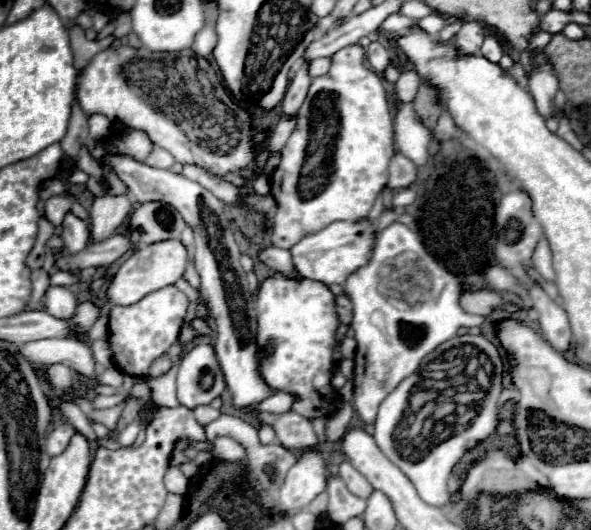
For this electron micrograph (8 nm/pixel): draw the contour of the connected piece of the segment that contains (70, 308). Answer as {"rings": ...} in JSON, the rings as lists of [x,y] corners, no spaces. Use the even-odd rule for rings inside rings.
{"rings":[[[50,287],[46,293],[46,311],[56,319],[72,319],[76,315],[76,299],[66,287]]]}

